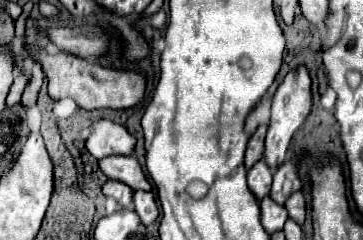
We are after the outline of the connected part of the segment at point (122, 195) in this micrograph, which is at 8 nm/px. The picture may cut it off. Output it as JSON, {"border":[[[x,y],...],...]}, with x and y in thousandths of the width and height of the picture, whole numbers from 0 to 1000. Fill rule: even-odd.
{"border":[[[295,750],[289,775],[284,775],[284,808],[317,825],[333,858],[361,858],[361,842],[366,842],[366,833],[361,833],[366,792],[361,792],[350,767],[322,758],[322,750]]]}

